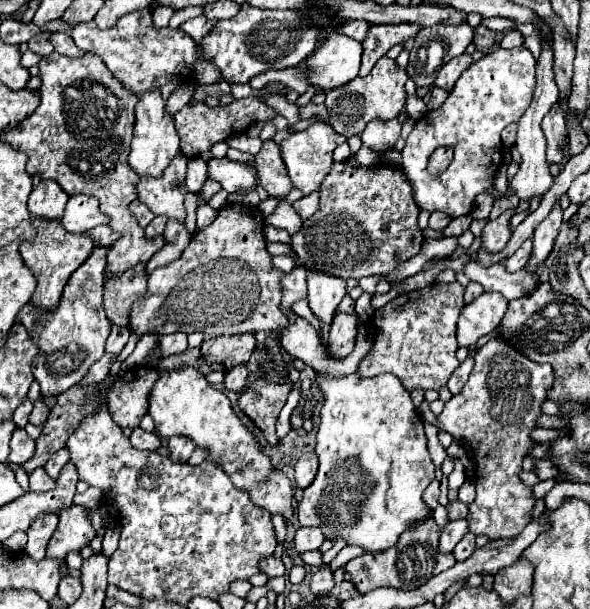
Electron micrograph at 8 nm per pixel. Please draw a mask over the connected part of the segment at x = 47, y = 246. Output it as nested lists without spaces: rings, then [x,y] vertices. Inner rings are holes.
[[[33,219],[33,225],[37,229],[37,237],[33,243],[21,243],[19,251],[29,269],[35,269],[37,277],[37,289],[35,295],[31,297],[31,305],[41,309],[41,311],[53,311],[57,309],[63,287],[71,273],[87,259],[87,255],[93,251],[93,239],[87,235],[73,235],[63,229],[63,225],[57,223],[45,223],[45,219]]]

